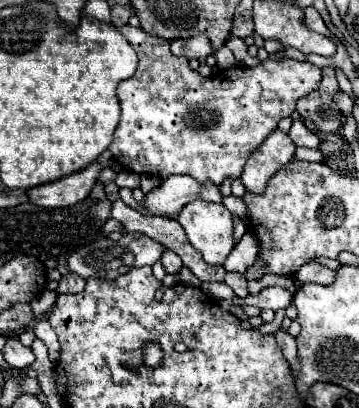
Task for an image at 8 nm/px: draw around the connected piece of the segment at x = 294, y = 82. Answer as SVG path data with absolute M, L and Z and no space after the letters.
M123 25L123 37L133 45L139 65L131 79L121 81L117 97L121 101L121 121L115 131L115 139L109 147L113 157L139 175L153 175L167 179L169 175L191 175L197 181L213 181L221 185L225 177L237 179L243 171L249 155L267 139L283 117L295 111L297 99L317 89L321 81L321 69L297 59L265 59L257 67L239 67L239 73L203 77L189 67L187 57L175 57L169 49L169 41L143 33L139 27Z

